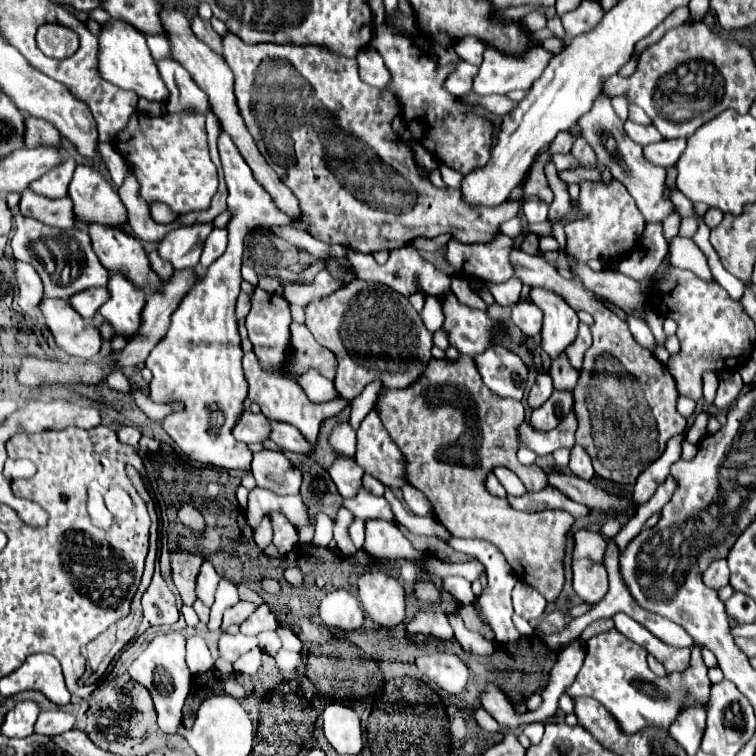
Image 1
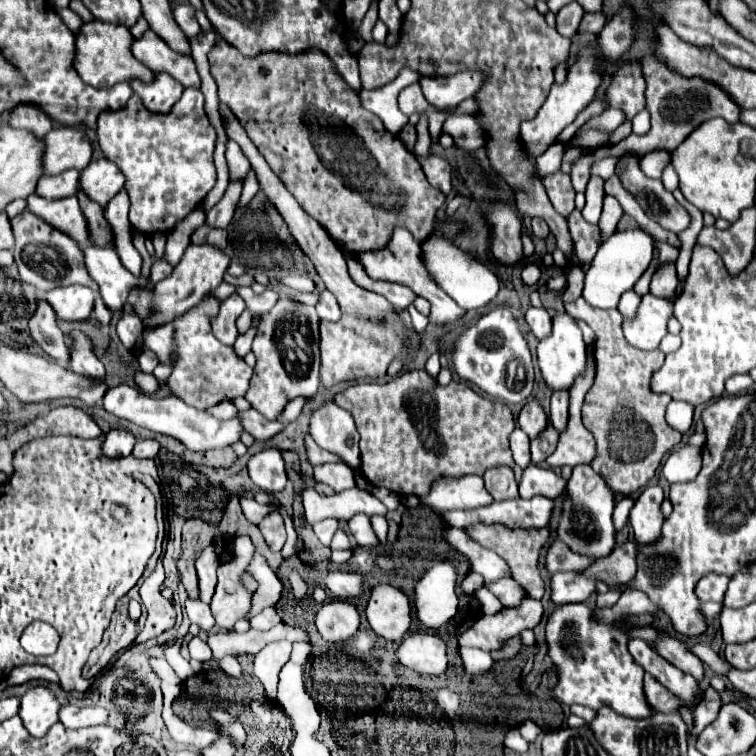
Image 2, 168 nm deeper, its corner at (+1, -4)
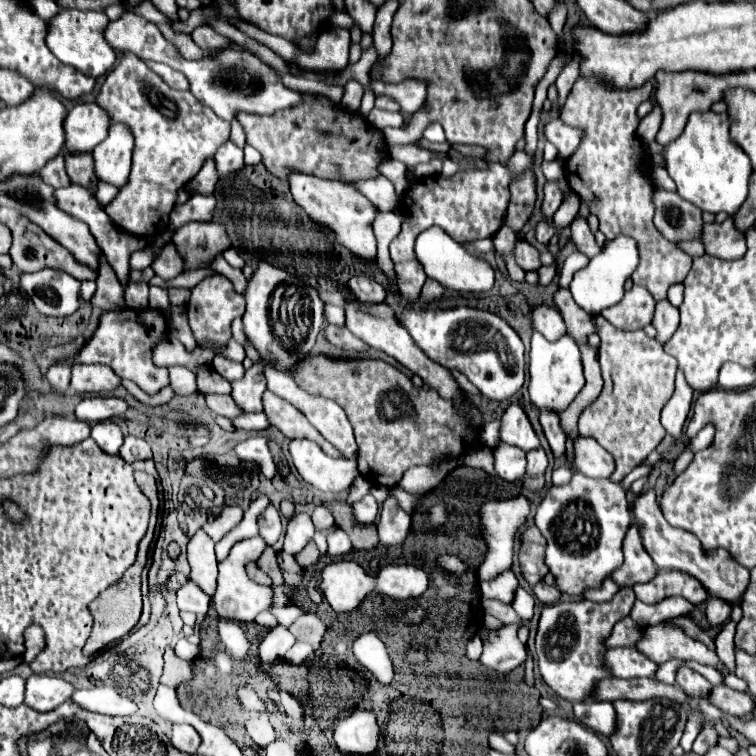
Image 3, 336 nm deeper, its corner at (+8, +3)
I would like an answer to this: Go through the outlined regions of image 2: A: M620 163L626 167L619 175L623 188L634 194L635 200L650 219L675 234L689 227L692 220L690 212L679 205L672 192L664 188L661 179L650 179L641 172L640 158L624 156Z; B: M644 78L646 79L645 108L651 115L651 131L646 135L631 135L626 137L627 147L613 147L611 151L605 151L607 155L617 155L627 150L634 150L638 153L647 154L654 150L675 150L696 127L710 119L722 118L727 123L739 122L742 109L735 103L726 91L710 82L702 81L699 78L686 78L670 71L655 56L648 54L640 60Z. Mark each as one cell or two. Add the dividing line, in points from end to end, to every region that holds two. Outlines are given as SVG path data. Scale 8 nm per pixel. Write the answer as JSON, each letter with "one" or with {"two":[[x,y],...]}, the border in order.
{"A":"one","B":"one"}

